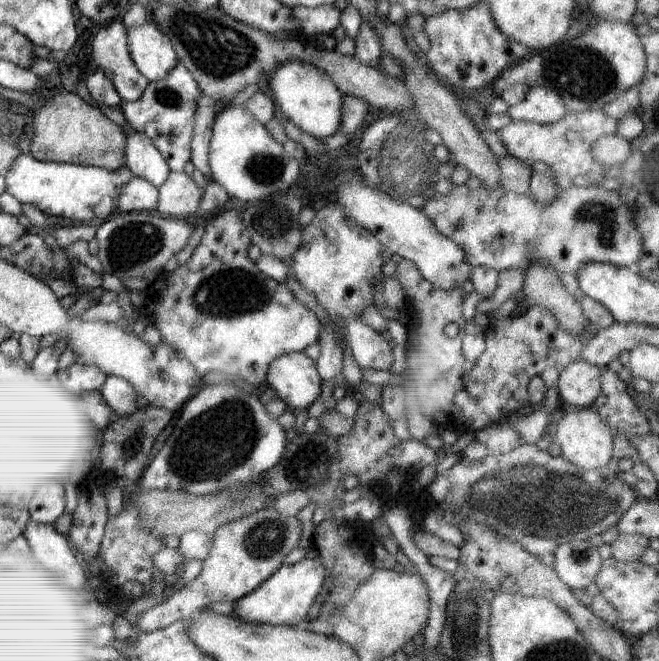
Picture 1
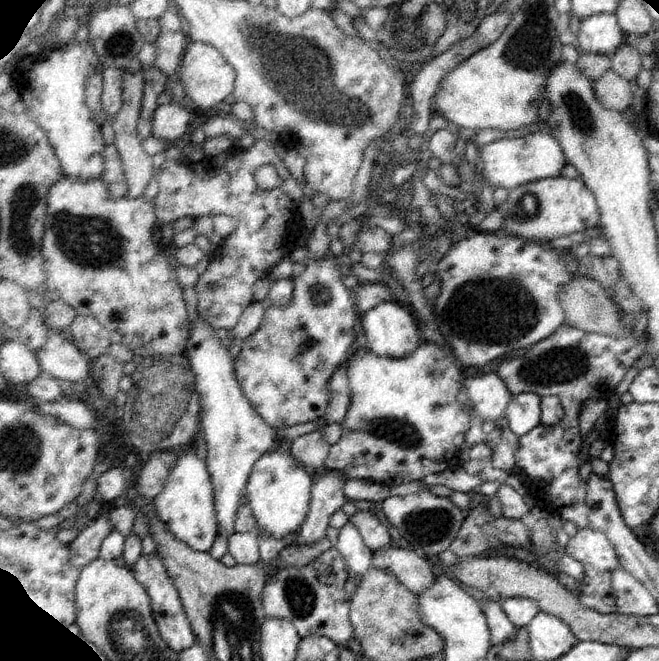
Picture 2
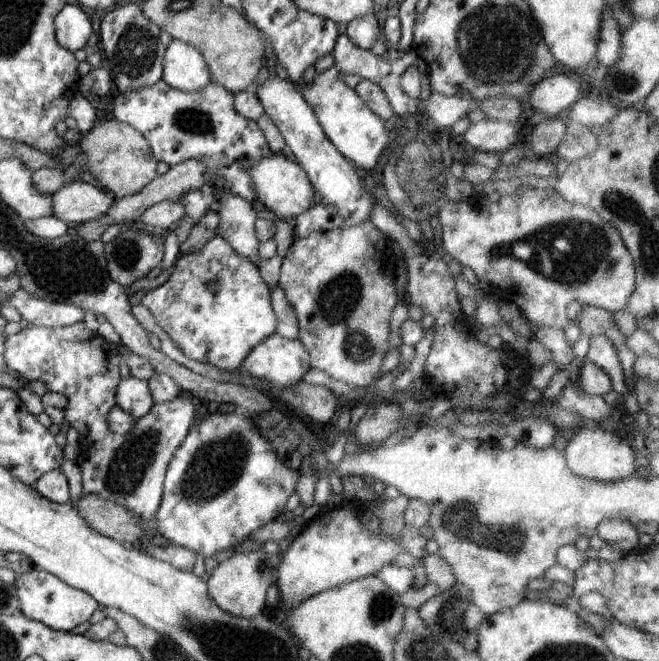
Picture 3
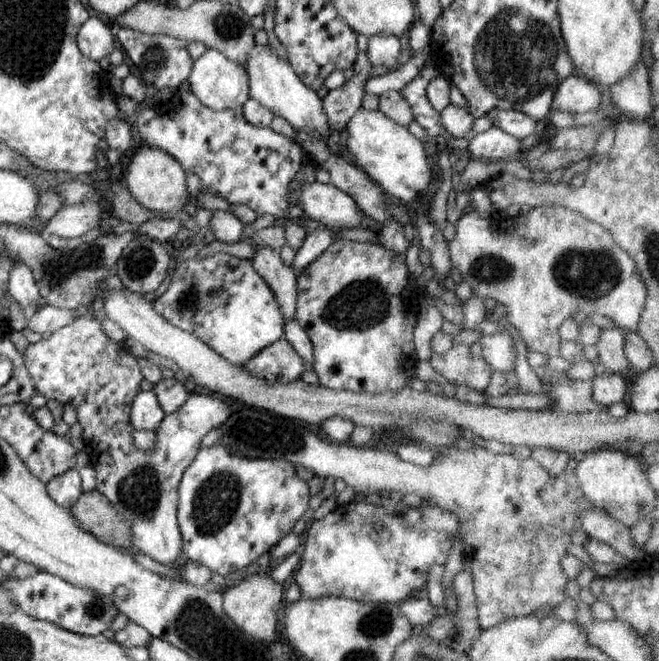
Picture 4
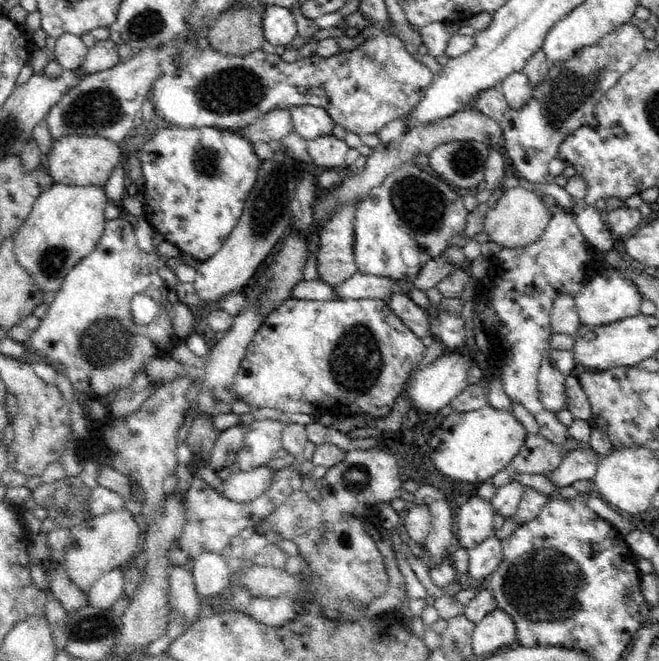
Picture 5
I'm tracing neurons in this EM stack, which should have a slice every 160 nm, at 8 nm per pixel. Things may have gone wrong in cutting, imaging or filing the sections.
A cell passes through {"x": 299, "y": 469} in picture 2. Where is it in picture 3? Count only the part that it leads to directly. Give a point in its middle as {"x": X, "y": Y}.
{"x": 282, "y": 186}

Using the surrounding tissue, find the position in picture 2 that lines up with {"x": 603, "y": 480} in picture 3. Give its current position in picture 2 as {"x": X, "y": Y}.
{"x": 218, "y": 39}

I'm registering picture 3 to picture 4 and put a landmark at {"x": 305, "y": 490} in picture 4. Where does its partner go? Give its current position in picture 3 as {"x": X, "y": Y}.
{"x": 294, "y": 481}

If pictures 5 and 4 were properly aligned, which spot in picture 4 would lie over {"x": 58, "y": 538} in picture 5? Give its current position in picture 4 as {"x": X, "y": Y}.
{"x": 622, "y": 536}

